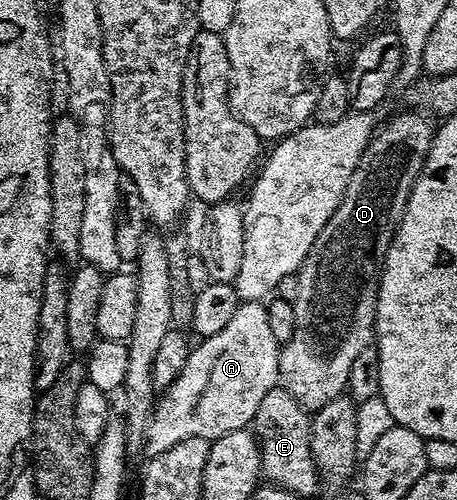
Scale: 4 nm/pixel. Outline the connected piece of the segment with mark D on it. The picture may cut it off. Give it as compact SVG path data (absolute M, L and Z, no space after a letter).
M419 110L399 112L372 136L349 186L329 222L317 234L305 262L298 270L297 298L293 301L296 326L292 337L279 349L279 384L311 414L348 391L349 372L357 354L373 344L375 338L375 303L379 293L379 273L383 259L405 214L407 199L419 172L425 166L429 146L435 137L436 121Z

